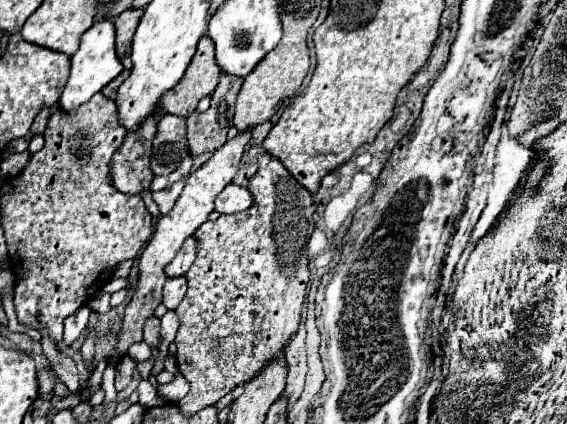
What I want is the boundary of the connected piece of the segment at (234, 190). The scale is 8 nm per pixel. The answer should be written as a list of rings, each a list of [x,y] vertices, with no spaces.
[[[229,183],[215,199],[215,211],[219,213],[239,213],[253,205],[253,197],[245,187]]]

